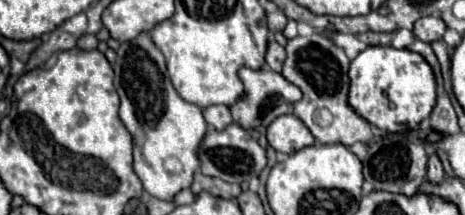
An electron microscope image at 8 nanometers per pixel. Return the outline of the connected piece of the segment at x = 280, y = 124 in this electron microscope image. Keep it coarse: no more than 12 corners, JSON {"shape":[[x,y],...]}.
{"shape":[[296,116],[276,118],[266,138],[276,152],[294,154],[316,142]]}

